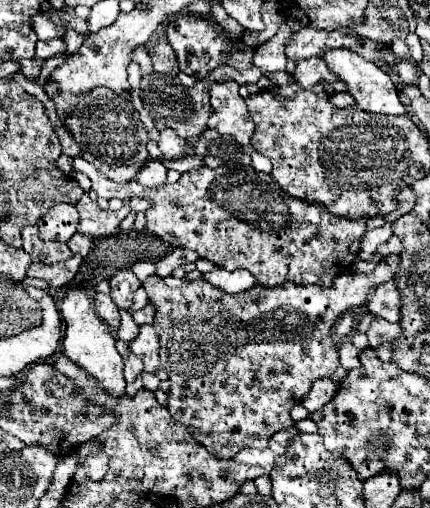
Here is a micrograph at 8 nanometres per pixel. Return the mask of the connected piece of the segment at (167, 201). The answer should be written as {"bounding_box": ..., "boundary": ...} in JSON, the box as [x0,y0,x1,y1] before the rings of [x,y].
{"bounding_box":[71,157,367,287],"boundary":[[[73,157],[71,165],[73,165],[73,171],[83,173],[91,179],[91,189],[97,193],[97,197],[147,199],[151,203],[151,207],[145,211],[145,217],[147,217],[145,229],[149,233],[157,235],[159,239],[163,239],[165,243],[169,243],[173,247],[193,249],[193,251],[197,251],[199,257],[211,259],[213,263],[217,263],[219,267],[223,267],[227,271],[235,271],[235,269],[243,267],[243,269],[251,271],[253,277],[261,285],[267,285],[267,287],[275,287],[285,281],[293,281],[297,285],[315,283],[321,287],[331,287],[337,273],[349,271],[353,259],[359,253],[361,239],[367,231],[365,217],[345,219],[345,217],[337,217],[337,215],[329,215],[329,211],[325,211],[325,207],[321,207],[321,203],[305,203],[303,199],[293,199],[277,185],[277,181],[271,179],[271,175],[259,173],[253,167],[235,167],[235,169],[199,167],[189,173],[183,173],[175,185],[169,185],[169,183],[163,185],[163,193],[161,193],[161,187],[147,189],[147,187],[141,187],[137,181],[115,183],[109,177],[105,177],[101,171],[97,171],[95,165],[85,161],[83,157]]]}

